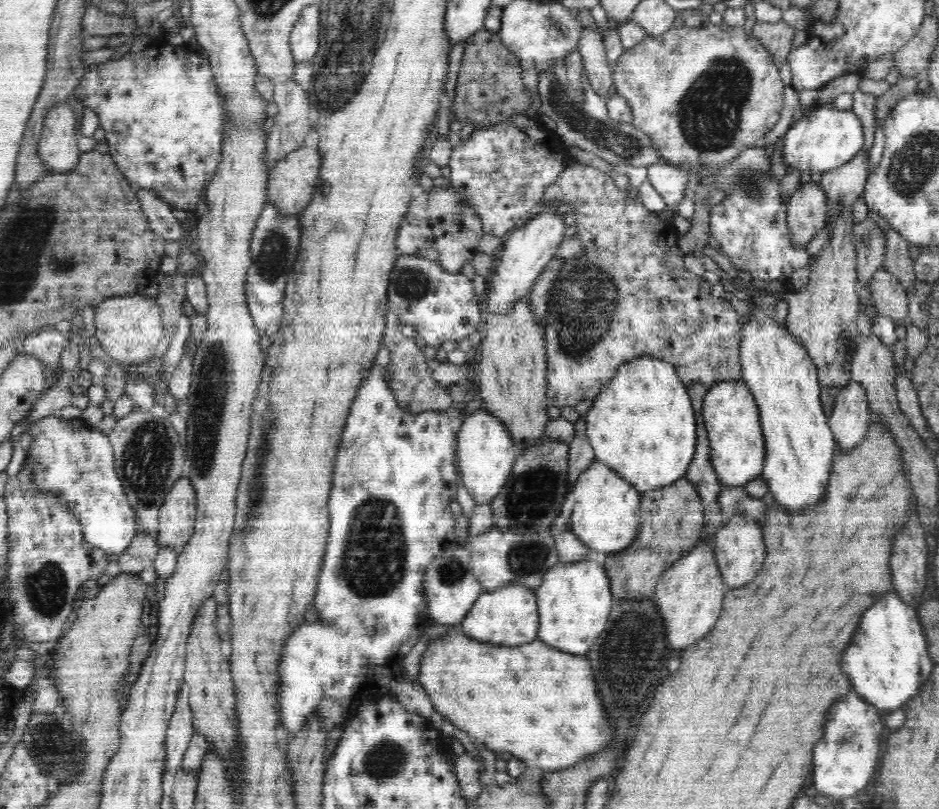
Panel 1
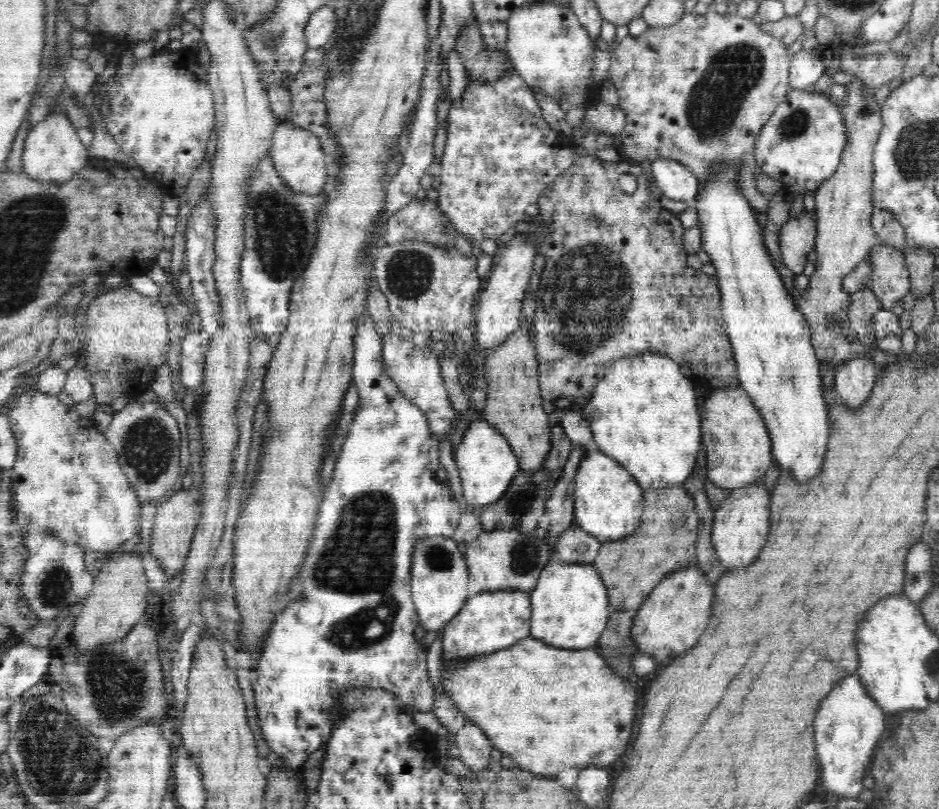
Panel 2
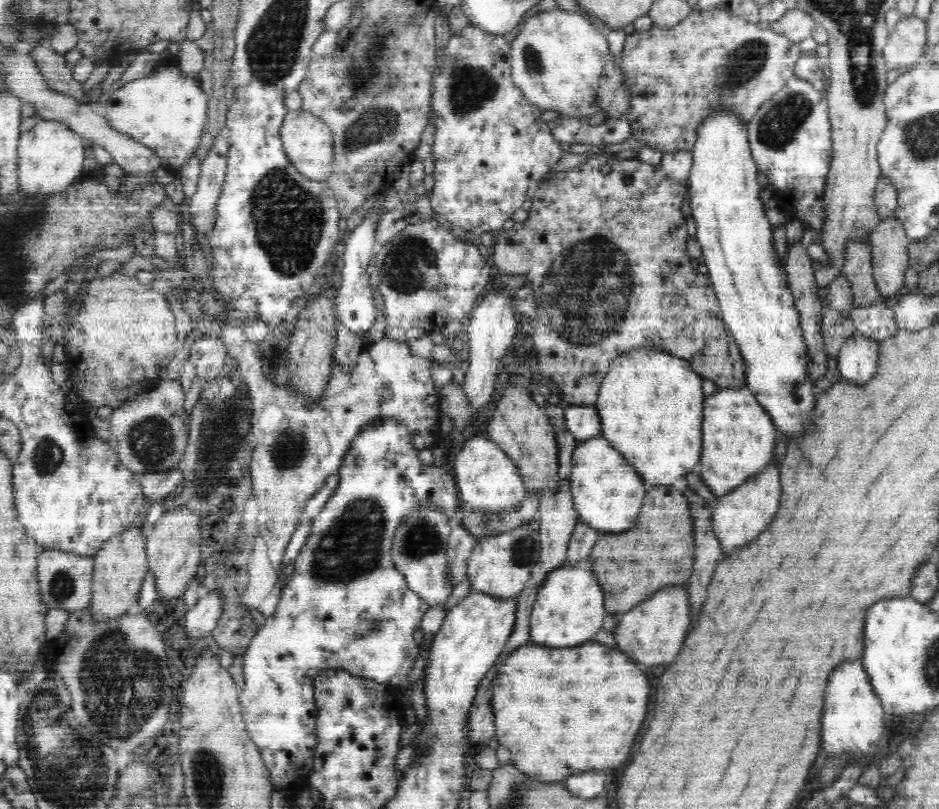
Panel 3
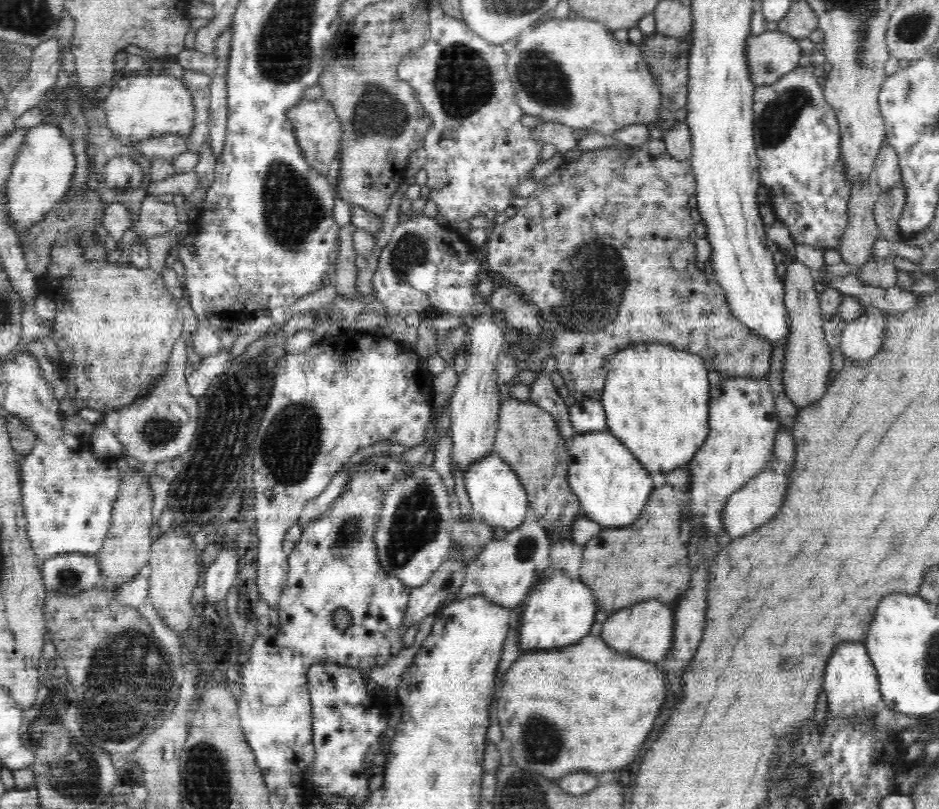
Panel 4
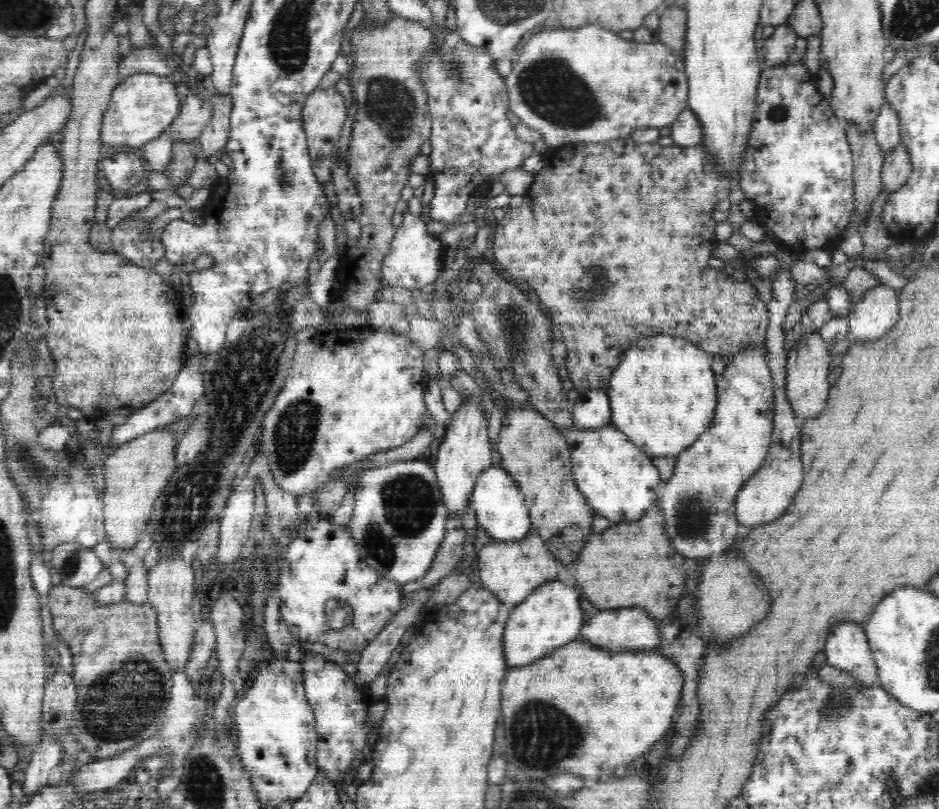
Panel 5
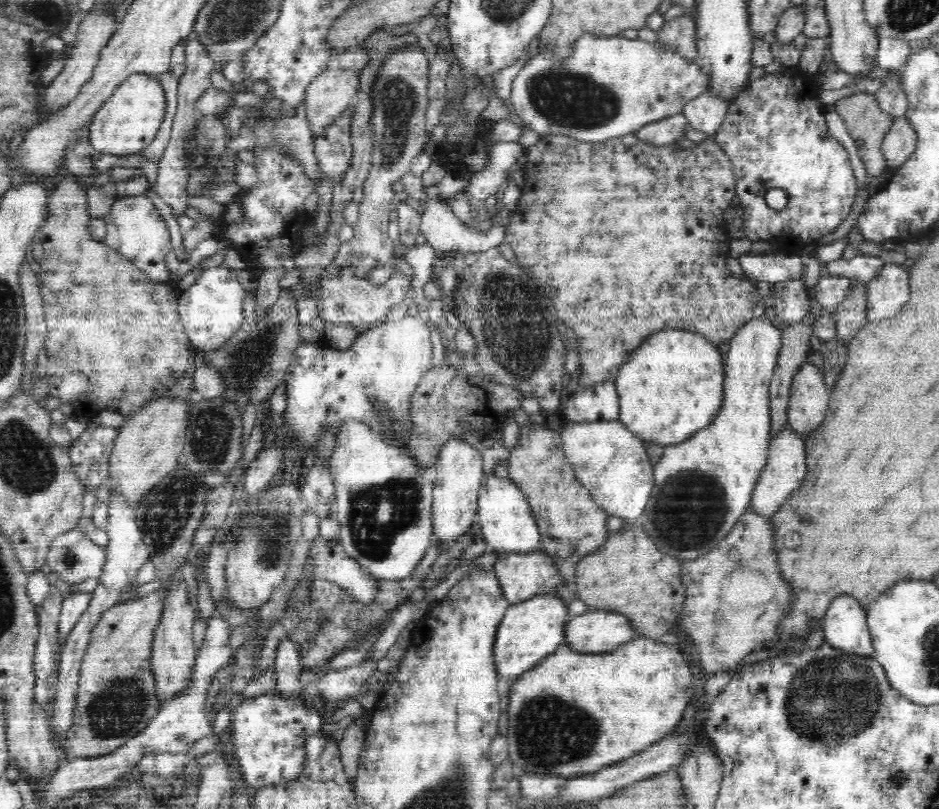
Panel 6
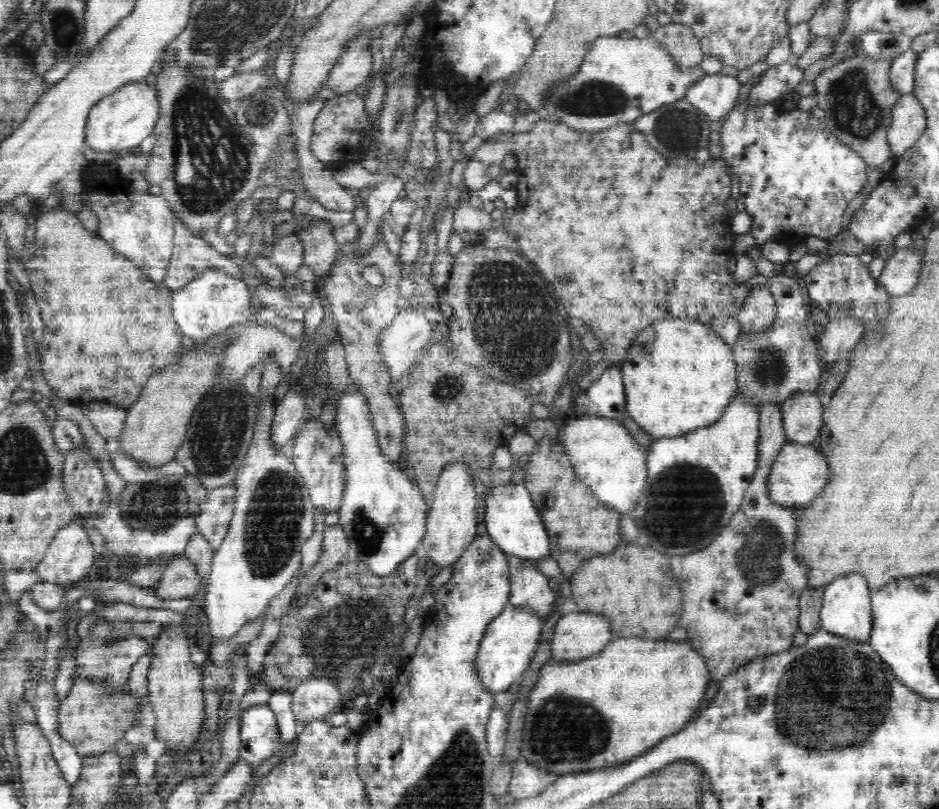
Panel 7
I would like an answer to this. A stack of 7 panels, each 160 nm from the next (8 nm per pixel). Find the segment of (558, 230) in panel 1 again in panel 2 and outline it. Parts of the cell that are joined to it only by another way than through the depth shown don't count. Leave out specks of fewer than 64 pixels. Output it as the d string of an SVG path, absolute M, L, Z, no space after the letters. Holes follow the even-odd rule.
M513 241L506 244L502 254L496 257L492 273L484 288L479 293L480 300L477 300L478 310L476 310L476 340L478 344L488 350L497 349L504 345L508 338L518 330L520 326L520 315L524 296L533 276L534 260L536 260L535 250L531 246L523 245L523 242Z

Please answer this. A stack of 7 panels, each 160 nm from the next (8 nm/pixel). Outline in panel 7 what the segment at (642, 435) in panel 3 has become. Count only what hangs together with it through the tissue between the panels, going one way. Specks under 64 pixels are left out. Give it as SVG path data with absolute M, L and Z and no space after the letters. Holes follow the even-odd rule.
M662 318L662 320L652 322L650 326L646 326L646 328L634 338L634 343L629 347L626 358L623 359L623 366L620 369L625 383L625 411L628 412L628 416L630 416L634 422L637 422L648 434L656 439L666 438L666 434L670 434L670 438L682 436L682 434L688 434L688 432L694 429L714 424L714 422L724 414L732 400L736 400L736 396L738 396L737 364L735 362L732 346L726 344L722 337L713 329L706 326L705 323L692 319Z

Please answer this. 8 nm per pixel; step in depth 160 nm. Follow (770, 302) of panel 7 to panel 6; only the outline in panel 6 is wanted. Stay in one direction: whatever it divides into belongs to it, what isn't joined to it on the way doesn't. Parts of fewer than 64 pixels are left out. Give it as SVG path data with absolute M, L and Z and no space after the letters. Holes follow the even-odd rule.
M765 316L750 318L735 331L724 360L725 392L717 417L690 440L664 447L664 456L653 464L655 486L642 524L660 552L687 561L714 550L750 506L771 441L769 392L782 333Z

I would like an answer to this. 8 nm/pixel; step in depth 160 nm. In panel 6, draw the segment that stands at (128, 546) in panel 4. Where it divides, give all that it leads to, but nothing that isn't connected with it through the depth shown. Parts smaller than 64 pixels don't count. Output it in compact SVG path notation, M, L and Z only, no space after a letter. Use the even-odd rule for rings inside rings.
M161 396L150 399L128 415L119 428L109 458L110 491L122 495L130 508L138 508L140 500L176 470L185 445L188 421L188 406L184 402L170 402Z

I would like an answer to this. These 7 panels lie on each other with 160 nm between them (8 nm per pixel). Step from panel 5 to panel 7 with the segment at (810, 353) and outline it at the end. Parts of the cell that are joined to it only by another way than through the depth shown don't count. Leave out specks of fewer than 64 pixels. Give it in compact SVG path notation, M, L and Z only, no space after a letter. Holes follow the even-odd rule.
M798 394L780 406L786 440L794 445L812 444L820 436L823 403L816 394Z

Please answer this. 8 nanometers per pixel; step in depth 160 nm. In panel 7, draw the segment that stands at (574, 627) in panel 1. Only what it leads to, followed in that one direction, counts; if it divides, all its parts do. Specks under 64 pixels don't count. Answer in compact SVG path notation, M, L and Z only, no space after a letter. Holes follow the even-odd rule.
M510 603L496 618L491 619L473 656L475 676L484 691L502 693L510 690L514 682L522 681L524 672L530 668L532 658L538 650L542 624L544 624L544 618L538 616L538 613L512 606Z

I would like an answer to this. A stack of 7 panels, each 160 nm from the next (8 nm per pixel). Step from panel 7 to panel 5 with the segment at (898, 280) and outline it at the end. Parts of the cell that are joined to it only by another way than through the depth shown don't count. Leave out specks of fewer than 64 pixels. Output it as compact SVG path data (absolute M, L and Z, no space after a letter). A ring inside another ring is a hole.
M886 285L870 288L847 318L852 344L886 334L899 319L899 293Z

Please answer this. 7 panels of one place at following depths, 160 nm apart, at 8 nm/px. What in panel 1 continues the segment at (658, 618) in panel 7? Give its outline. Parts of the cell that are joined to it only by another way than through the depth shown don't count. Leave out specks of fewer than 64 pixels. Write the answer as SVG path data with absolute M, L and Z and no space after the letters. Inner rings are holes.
M681 478L674 485L641 495L640 526L636 538L626 549L608 555L605 560L612 594L638 601L652 598L662 573L696 548L704 536L704 505L692 481Z

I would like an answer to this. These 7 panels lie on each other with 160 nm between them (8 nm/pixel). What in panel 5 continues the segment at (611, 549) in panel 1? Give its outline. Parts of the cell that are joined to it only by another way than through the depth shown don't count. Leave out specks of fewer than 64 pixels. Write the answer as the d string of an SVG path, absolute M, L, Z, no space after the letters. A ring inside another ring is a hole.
M616 426L571 427L565 435L571 451L573 479L596 516L607 518L613 524L630 522L644 516L650 504L657 502L656 490L662 478L654 460L637 445L634 446Z

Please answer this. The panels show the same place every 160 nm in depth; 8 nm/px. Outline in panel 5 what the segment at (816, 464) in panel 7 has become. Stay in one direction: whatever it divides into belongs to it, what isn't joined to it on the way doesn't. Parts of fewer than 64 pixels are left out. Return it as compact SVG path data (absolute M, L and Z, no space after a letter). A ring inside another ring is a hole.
M768 347L768 363L772 373L775 400L775 418L773 422L773 433L771 444L766 454L763 468L758 469L745 486L738 491L736 500L736 513L740 526L756 526L762 522L772 522L776 516L782 516L786 508L790 506L794 494L798 492L804 470L800 462L801 448L801 424L802 420L795 416L790 401L785 393L785 366L788 354L783 347Z

